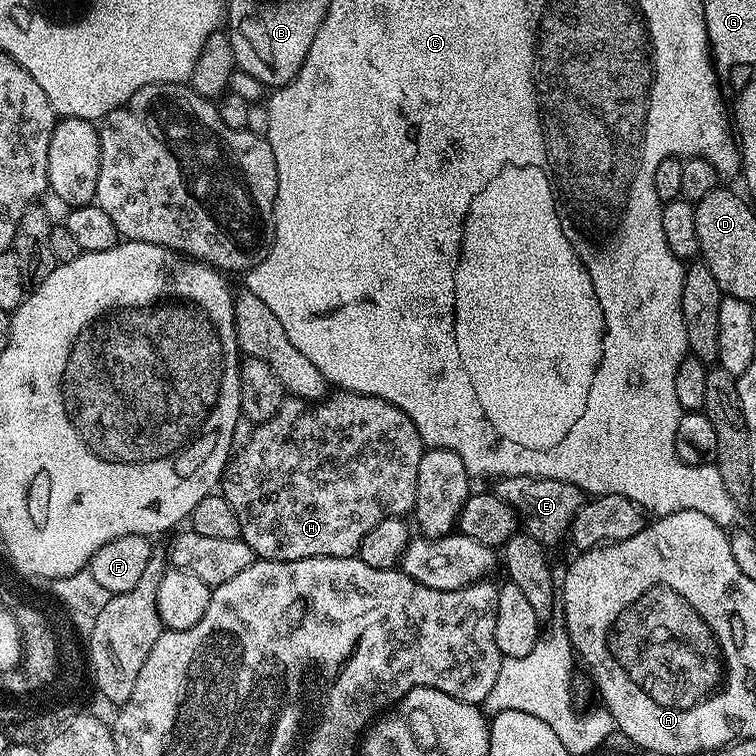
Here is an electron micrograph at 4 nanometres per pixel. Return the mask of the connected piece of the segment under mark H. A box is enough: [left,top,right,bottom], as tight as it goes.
[222,390,426,560]

